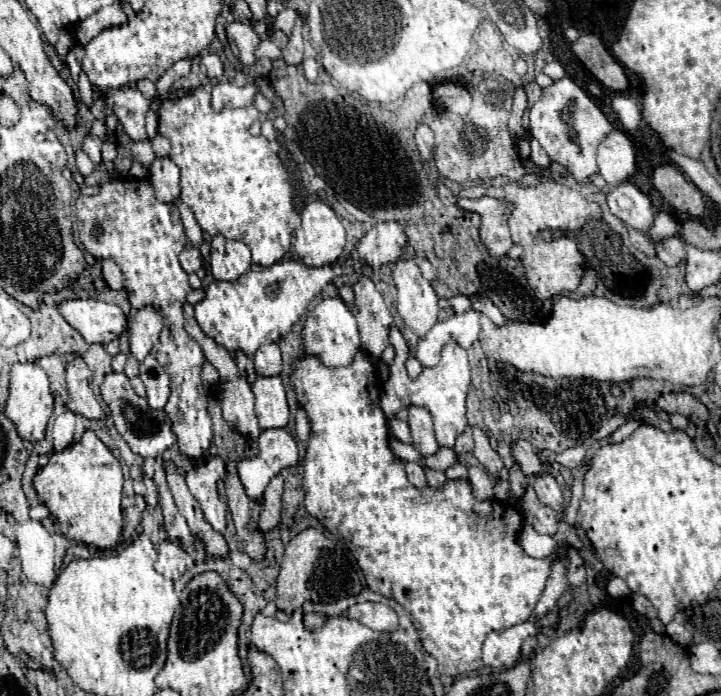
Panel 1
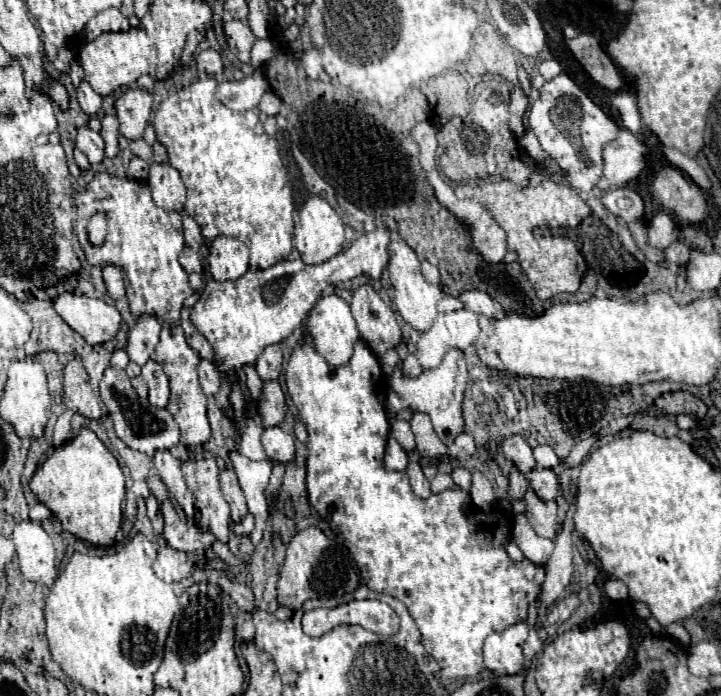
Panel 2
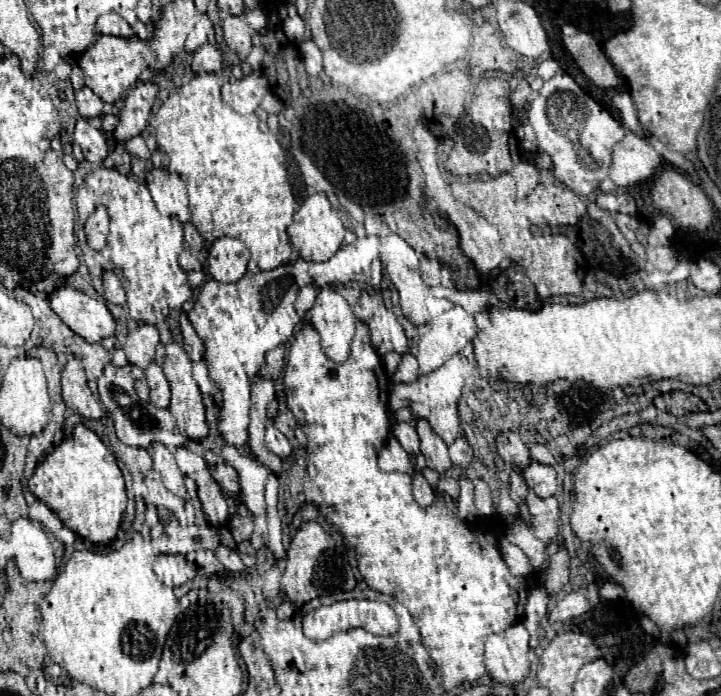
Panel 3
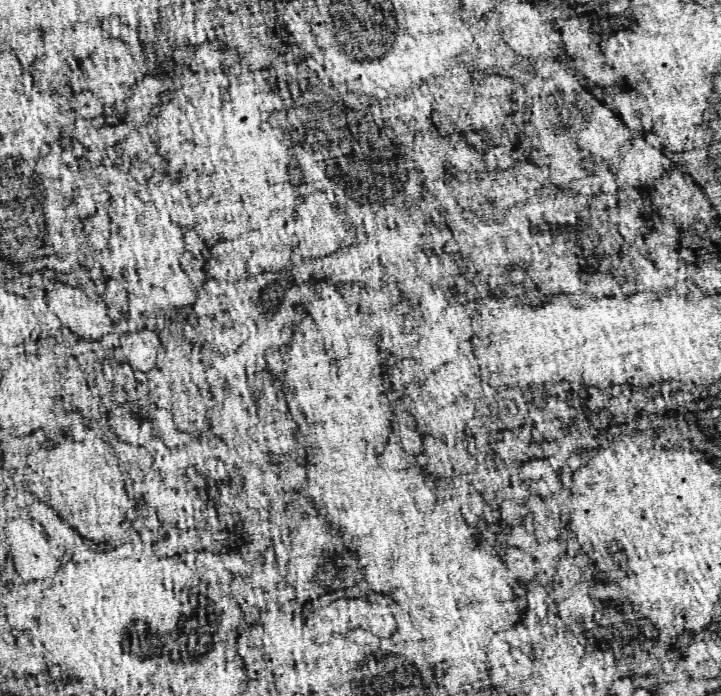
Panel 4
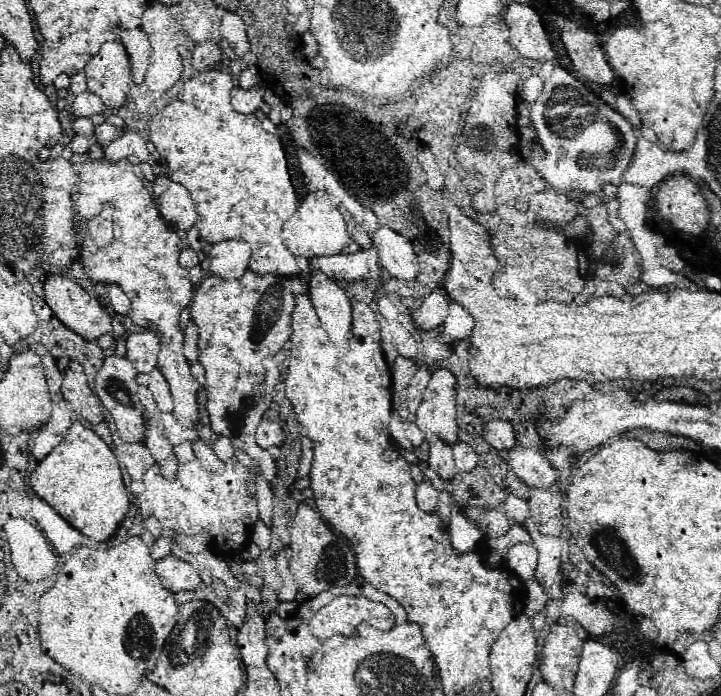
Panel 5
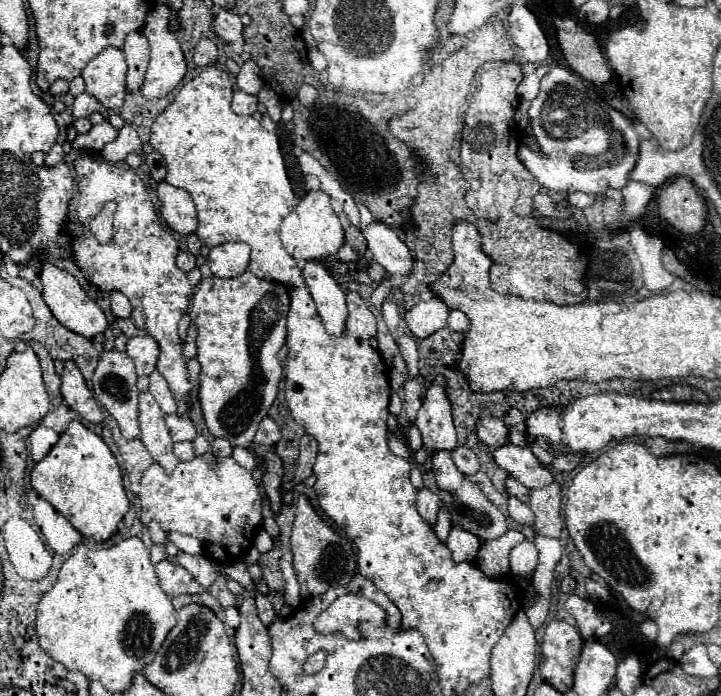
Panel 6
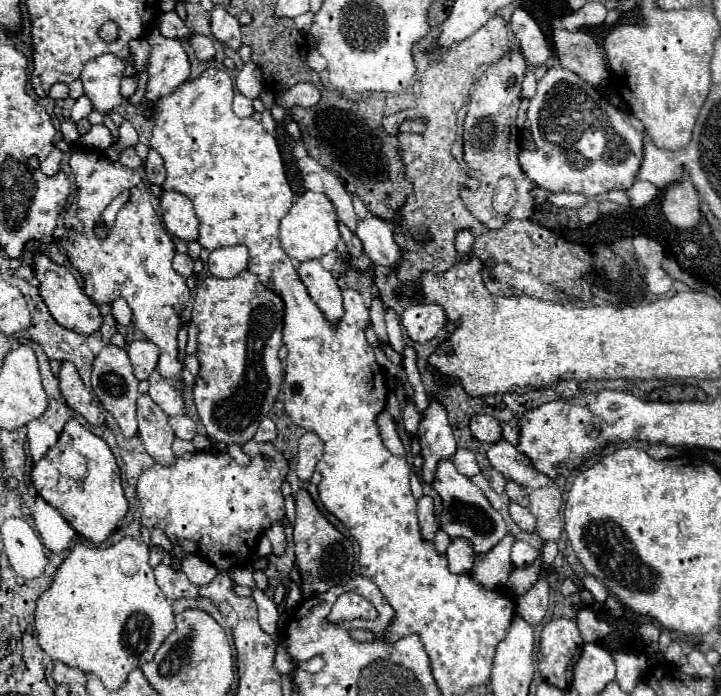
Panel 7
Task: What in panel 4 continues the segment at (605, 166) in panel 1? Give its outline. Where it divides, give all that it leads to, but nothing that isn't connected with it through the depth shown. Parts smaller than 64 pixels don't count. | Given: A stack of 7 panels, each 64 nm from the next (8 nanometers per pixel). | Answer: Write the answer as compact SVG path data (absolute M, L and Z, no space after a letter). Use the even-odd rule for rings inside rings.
M636 134L616 172L616 184L618 188L640 188L642 184L656 182L664 172L672 168L674 160L664 154L664 150L652 148L644 136Z

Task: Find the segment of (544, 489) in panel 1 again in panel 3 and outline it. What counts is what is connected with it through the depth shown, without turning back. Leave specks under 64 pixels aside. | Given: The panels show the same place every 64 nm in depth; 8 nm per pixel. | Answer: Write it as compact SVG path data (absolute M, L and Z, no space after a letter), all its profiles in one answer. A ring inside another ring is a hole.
M532 462L524 472L528 488L532 488L540 498L550 498L558 492L558 480L552 466Z

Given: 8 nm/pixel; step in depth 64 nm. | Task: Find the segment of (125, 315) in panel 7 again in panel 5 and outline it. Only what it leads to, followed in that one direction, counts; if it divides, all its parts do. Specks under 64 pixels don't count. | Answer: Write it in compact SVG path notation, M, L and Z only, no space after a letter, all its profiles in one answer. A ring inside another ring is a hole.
M110 284L110 286L108 286L108 296L110 296L110 304L114 306L114 310L116 310L118 314L128 314L128 312L130 312L130 298L122 292L120 286Z

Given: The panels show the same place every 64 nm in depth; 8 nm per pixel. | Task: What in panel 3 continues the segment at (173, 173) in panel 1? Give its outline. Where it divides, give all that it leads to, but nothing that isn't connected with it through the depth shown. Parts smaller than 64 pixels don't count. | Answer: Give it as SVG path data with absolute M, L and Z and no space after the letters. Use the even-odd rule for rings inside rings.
M152 168L146 174L146 182L160 214L176 216L180 222L190 220L186 184L180 180L180 176L164 168Z

